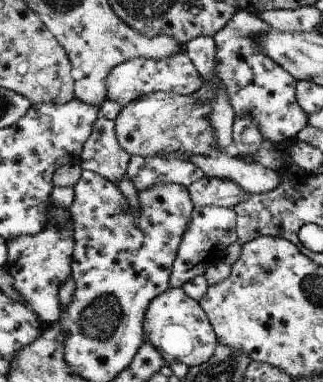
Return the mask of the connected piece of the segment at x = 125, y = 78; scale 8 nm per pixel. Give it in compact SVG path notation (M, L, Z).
M181 51L179 54L161 60L136 58L116 66L107 79L107 100L113 100L124 107L151 93L167 91L180 95L192 95L202 86L202 78L192 65L190 58Z

